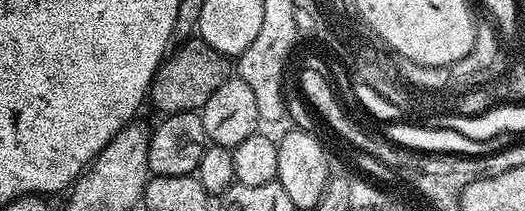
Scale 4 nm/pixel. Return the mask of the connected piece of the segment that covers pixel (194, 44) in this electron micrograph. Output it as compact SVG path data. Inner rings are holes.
M189 37L177 52L174 50L157 68L157 74L153 76L151 88L151 103L161 110L161 113L175 111L197 111L231 77L229 71L230 60L211 45L207 45L199 37Z

